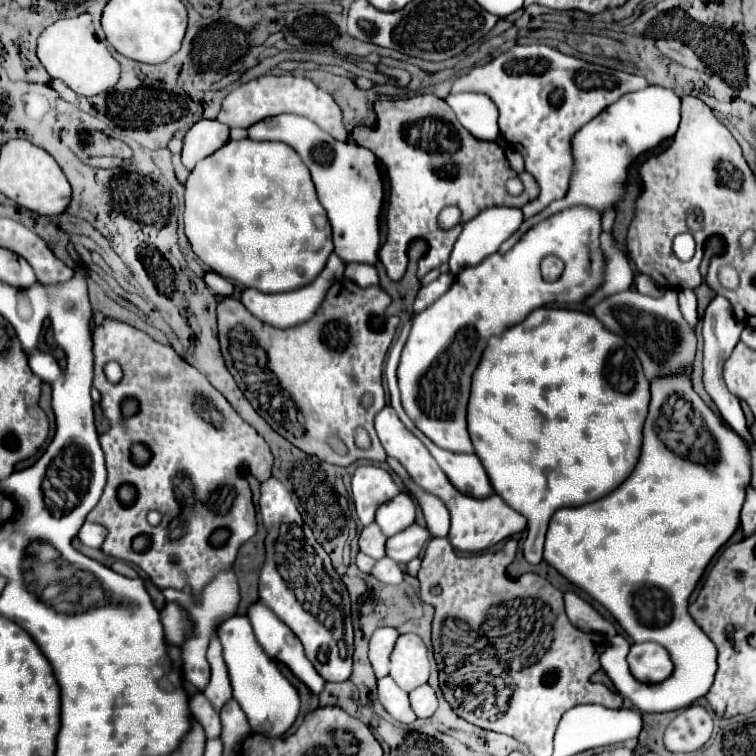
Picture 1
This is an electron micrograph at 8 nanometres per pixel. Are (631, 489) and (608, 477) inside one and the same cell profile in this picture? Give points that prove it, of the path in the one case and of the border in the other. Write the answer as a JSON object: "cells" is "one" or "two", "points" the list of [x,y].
{"cells":"two","points":[[581,506],[601,499],[601,497],[608,495],[619,487],[622,482],[625,482],[625,479],[636,467],[641,450]]}

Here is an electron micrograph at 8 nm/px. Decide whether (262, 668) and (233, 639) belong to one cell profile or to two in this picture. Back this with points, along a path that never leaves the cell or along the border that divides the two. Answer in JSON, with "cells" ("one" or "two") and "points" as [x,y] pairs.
{"cells":"one","points":[[263,664],[247,658]]}

